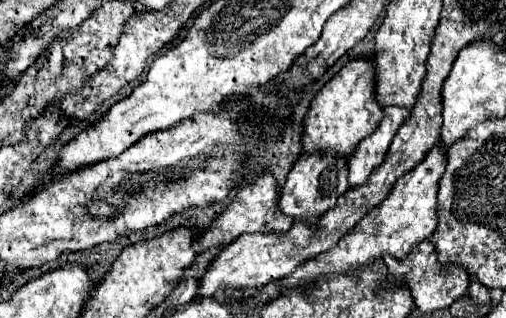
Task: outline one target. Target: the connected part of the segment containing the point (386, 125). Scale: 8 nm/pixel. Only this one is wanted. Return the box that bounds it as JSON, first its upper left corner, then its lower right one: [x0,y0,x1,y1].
[349,106,409,186]

